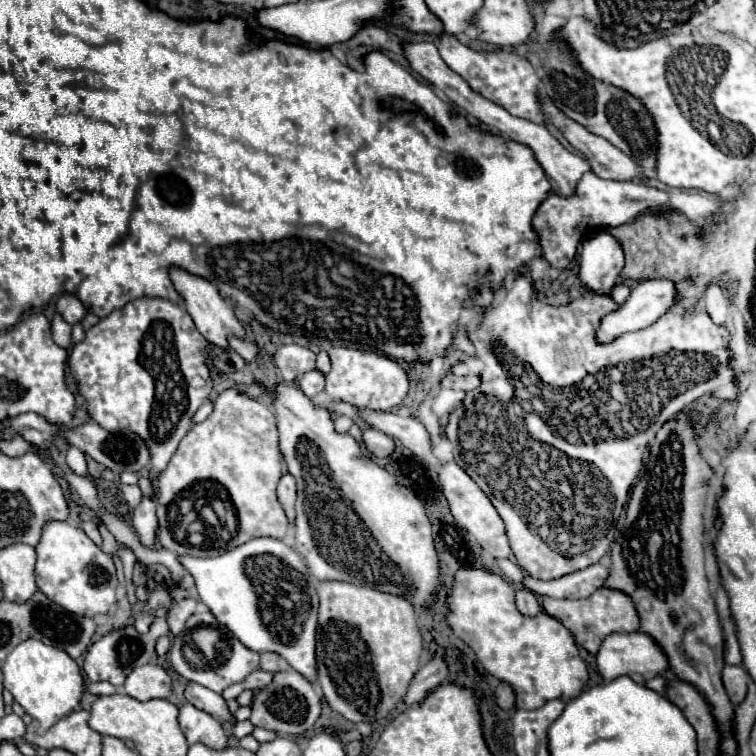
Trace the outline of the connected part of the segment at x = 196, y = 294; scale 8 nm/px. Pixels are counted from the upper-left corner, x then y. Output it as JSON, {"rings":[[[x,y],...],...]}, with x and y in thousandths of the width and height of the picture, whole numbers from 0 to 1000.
{"rings":[[[234,352],[224,354],[224,365],[226,365],[226,373],[229,373],[231,384],[242,394],[242,405],[250,413],[250,418],[255,421],[258,434],[271,444],[271,450],[276,450],[279,455],[300,463],[300,447],[303,444],[321,447],[324,437],[321,437],[319,426],[311,421],[306,402],[290,389],[290,381],[279,370],[258,365],[258,362],[253,362],[253,360],[242,357],[242,354],[234,354]]]}

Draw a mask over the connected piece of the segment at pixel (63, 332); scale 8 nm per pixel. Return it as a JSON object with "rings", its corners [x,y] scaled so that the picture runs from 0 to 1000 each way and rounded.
{"rings":[[[81,415],[70,418],[67,437],[70,437],[70,452],[78,455],[81,460],[91,460],[97,455],[94,452],[94,429],[89,429]]]}

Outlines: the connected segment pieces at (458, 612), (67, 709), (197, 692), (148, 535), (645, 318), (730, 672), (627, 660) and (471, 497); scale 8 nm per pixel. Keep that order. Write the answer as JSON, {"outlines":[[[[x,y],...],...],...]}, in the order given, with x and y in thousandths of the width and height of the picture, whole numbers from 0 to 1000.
{"outlines":[[[[612,751],[602,759],[602,775],[591,796],[594,796],[591,823],[599,839],[626,857],[634,876],[647,892],[679,907],[681,921],[684,921],[684,937],[705,939],[705,937],[718,934],[724,926],[734,926],[734,923],[750,929],[766,921],[766,910],[776,907],[776,897],[779,897],[776,881],[766,868],[766,860],[761,854],[761,844],[755,841],[755,836],[750,836],[750,831],[739,820],[734,820],[731,815],[721,810],[716,810],[708,817],[692,815],[681,802],[679,778],[663,762],[652,757],[642,757],[642,754]]],[[[44,844],[22,852],[1,878],[1,886],[4,907],[33,937],[33,942],[60,963],[78,955],[83,947],[94,944],[104,934],[104,926],[112,913],[102,876],[81,857],[62,854]]],[[[247,902],[245,905],[245,923],[247,929],[253,929],[258,937],[263,939],[271,939],[276,944],[282,944],[284,950],[290,950],[292,955],[298,952],[306,952],[306,942],[300,939],[300,931],[295,926],[292,918],[266,907],[266,905],[258,905],[258,902]]],[[[189,659],[189,664],[176,675],[176,698],[189,722],[205,725],[208,722],[208,683],[205,683],[208,664],[200,659]]],[[[866,368],[866,370],[845,373],[845,376],[835,384],[832,397],[829,397],[819,410],[803,415],[803,418],[795,423],[795,431],[792,431],[792,452],[808,452],[813,444],[821,444],[821,442],[827,442],[827,439],[837,439],[837,437],[848,437],[848,434],[861,431],[861,429],[869,426],[890,402],[896,402],[896,397],[898,397],[898,389],[896,389],[896,381],[893,381],[893,373],[890,373],[890,370]]],[[[959,881],[956,884],[956,905],[967,923],[967,929],[975,934],[985,926],[988,918],[988,889],[980,881]]],[[[837,836],[837,839],[806,839],[790,868],[790,886],[800,899],[813,899],[819,894],[832,894],[835,899],[840,899],[843,905],[851,905],[851,899],[858,899],[861,894],[872,894],[874,889],[882,886],[882,873],[877,873],[877,862],[872,862],[872,857],[866,857],[866,852],[861,852],[861,847],[856,847],[856,841],[851,841],[848,836]]],[[[591,611],[581,619],[581,640],[583,640],[586,656],[591,659],[594,675],[599,680],[599,685],[604,688],[604,693],[612,693],[612,698],[618,698],[618,704],[623,704],[623,709],[628,709],[628,714],[636,720],[636,725],[649,730],[655,738],[676,738],[676,722],[671,714],[668,693],[665,693],[663,683],[655,677],[652,667],[639,653],[639,648],[623,635],[623,630],[602,611]]]]}

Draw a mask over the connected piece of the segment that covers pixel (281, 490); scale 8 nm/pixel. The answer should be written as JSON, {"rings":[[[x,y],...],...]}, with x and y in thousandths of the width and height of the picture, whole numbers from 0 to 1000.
{"rings":[[[377,627],[366,643],[366,659],[382,685],[385,693],[390,693],[390,661],[393,661],[393,651],[390,651],[390,632]]]}

